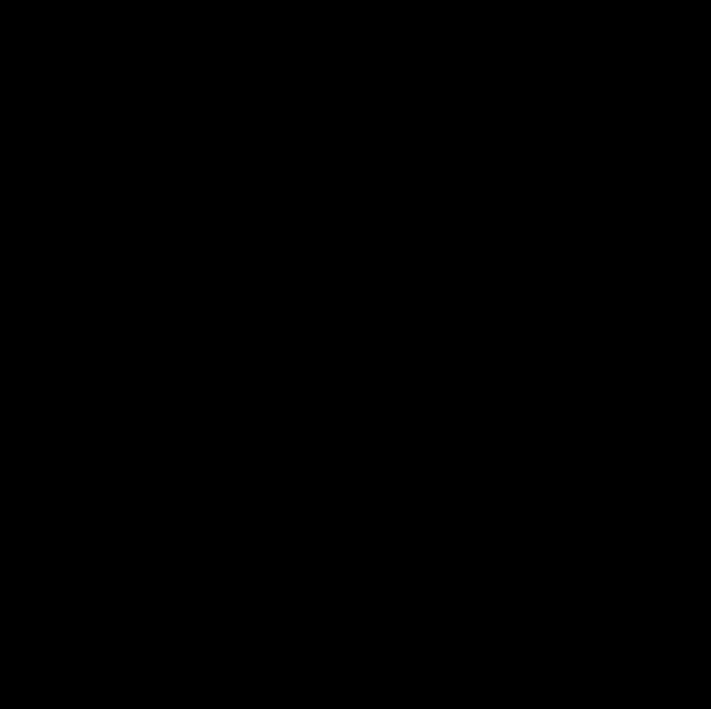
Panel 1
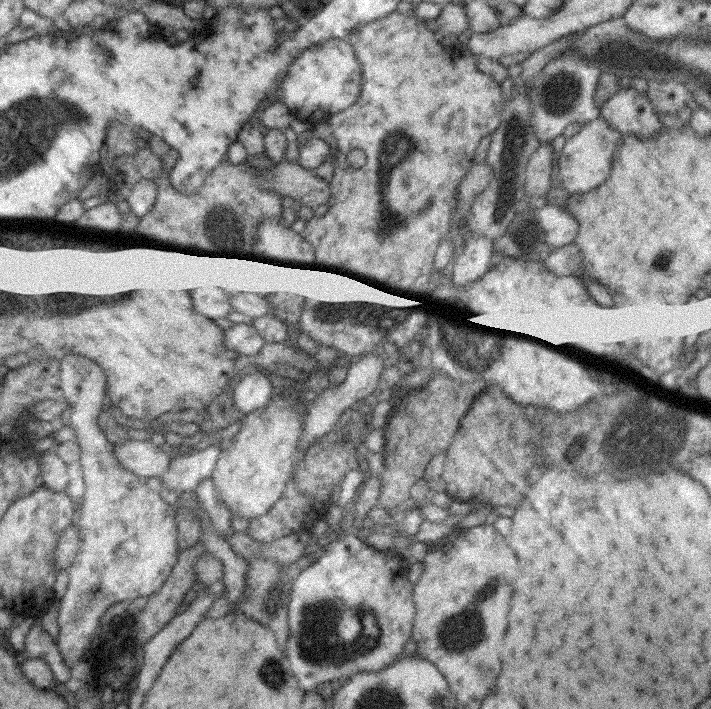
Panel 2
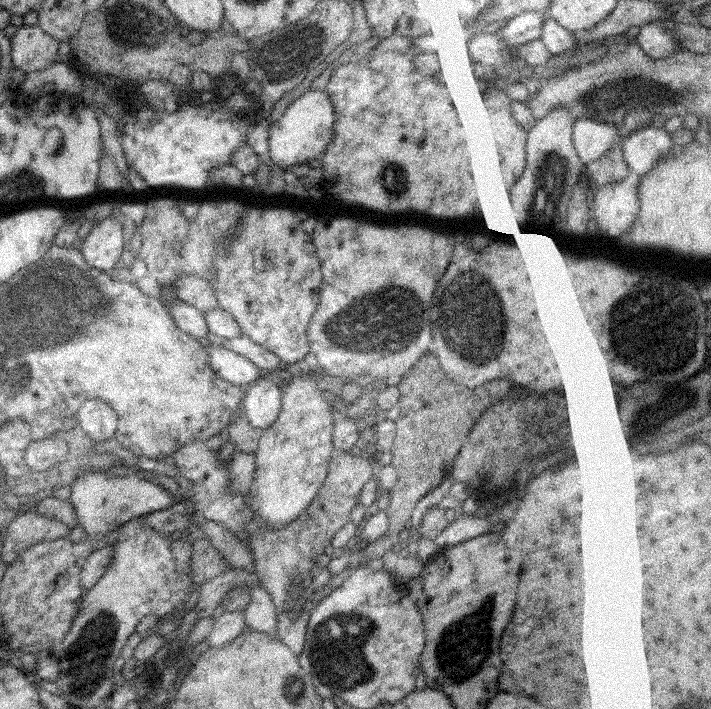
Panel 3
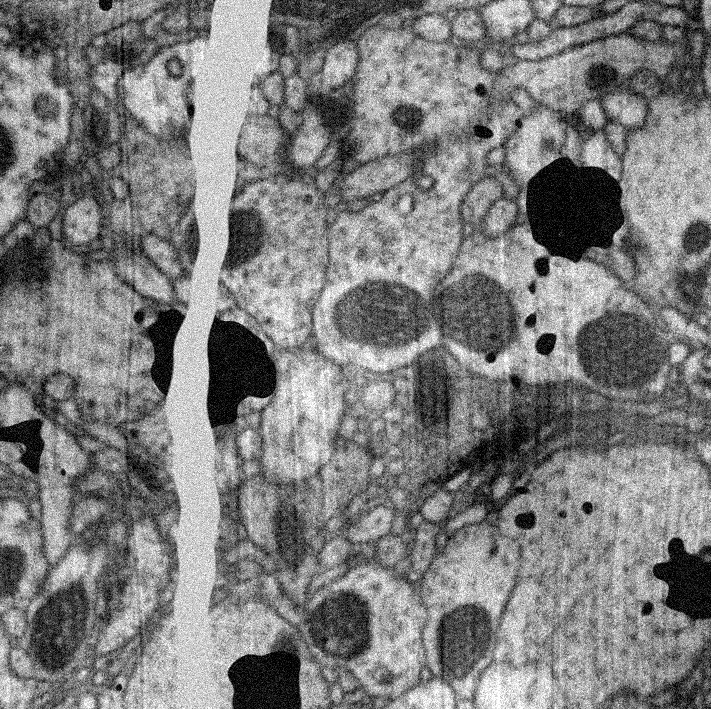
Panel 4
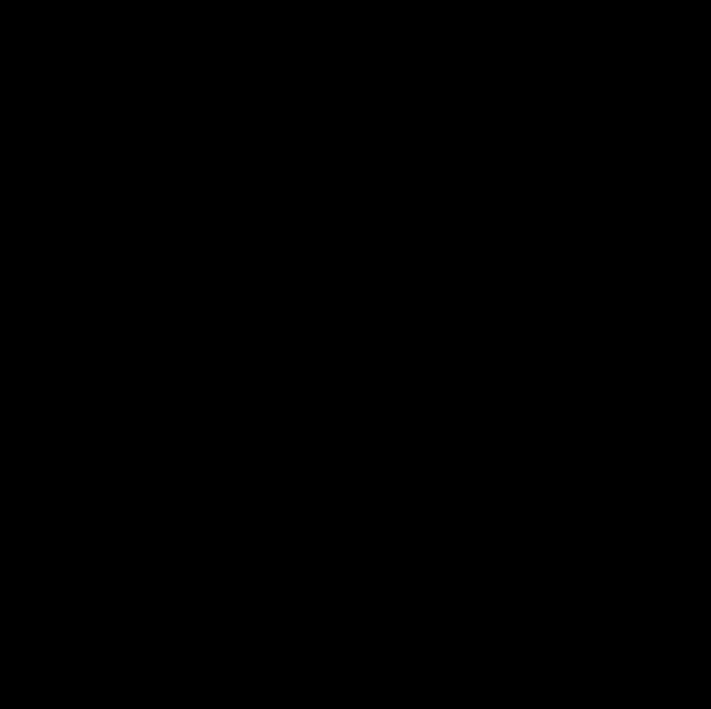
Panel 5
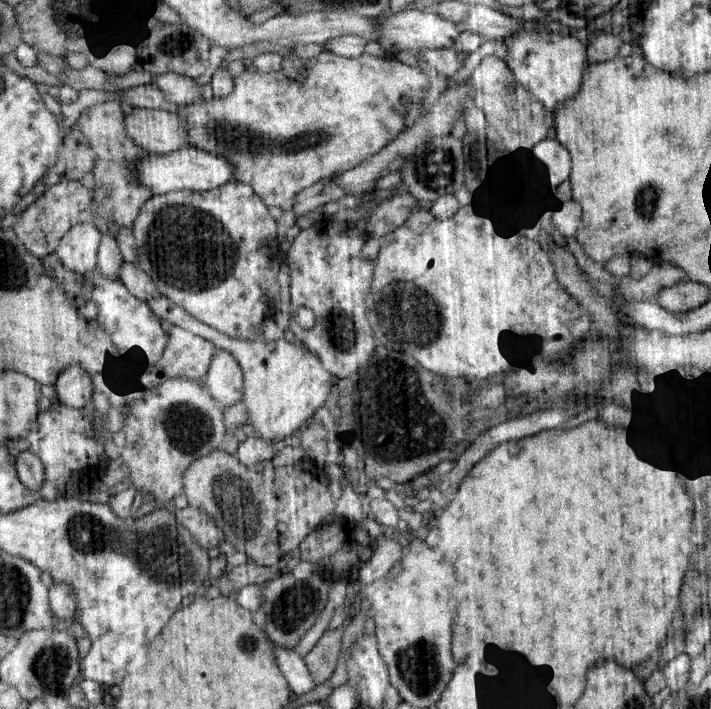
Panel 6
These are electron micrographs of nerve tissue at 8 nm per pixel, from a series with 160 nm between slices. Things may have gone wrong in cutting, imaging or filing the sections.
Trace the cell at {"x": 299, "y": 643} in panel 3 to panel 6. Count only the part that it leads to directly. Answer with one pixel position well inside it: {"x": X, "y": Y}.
{"x": 266, "y": 510}

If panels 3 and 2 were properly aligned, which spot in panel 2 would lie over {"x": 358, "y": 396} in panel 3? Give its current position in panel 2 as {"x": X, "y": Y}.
{"x": 350, "y": 382}

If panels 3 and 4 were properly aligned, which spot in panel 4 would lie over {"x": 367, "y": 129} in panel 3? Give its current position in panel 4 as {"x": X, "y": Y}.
{"x": 394, "y": 80}

